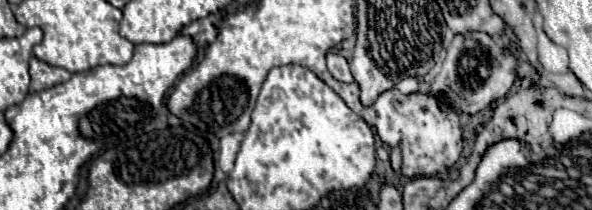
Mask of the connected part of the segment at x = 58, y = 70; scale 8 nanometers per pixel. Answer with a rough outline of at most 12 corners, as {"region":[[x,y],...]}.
{"region":[[30,59],[30,93],[70,79],[70,71]]}

